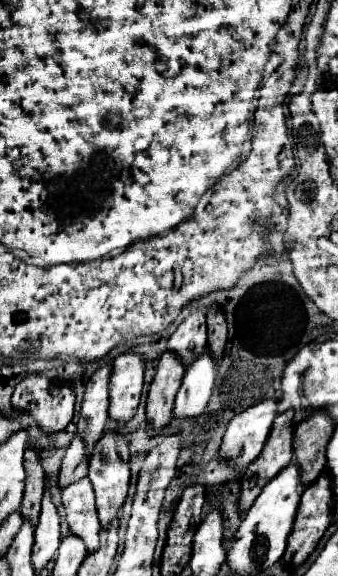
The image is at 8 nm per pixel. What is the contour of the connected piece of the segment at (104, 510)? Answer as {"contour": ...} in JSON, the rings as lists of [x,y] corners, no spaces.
{"contour":[[[106,432],[94,446],[88,478],[96,492],[96,510],[102,524],[108,524],[124,504],[124,498],[128,494],[128,482],[130,482],[128,462],[130,462],[130,442],[128,436],[122,432]]]}

